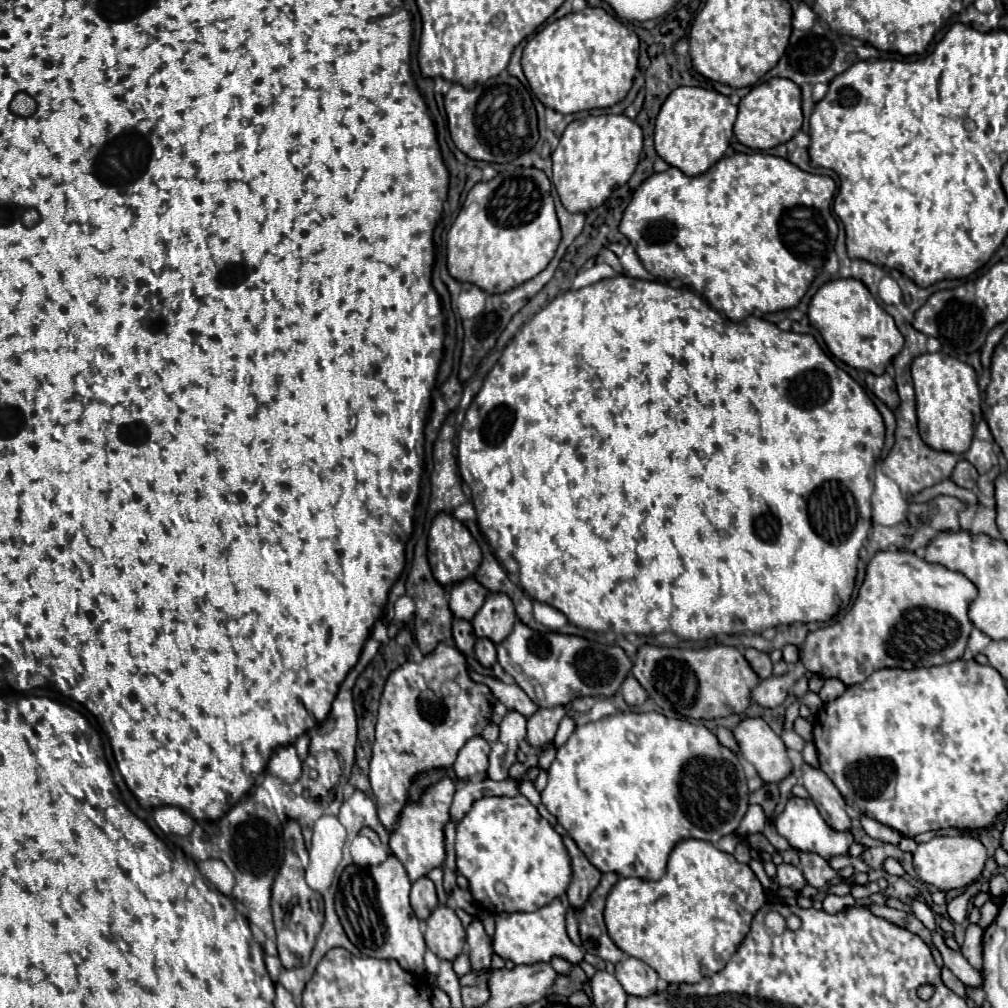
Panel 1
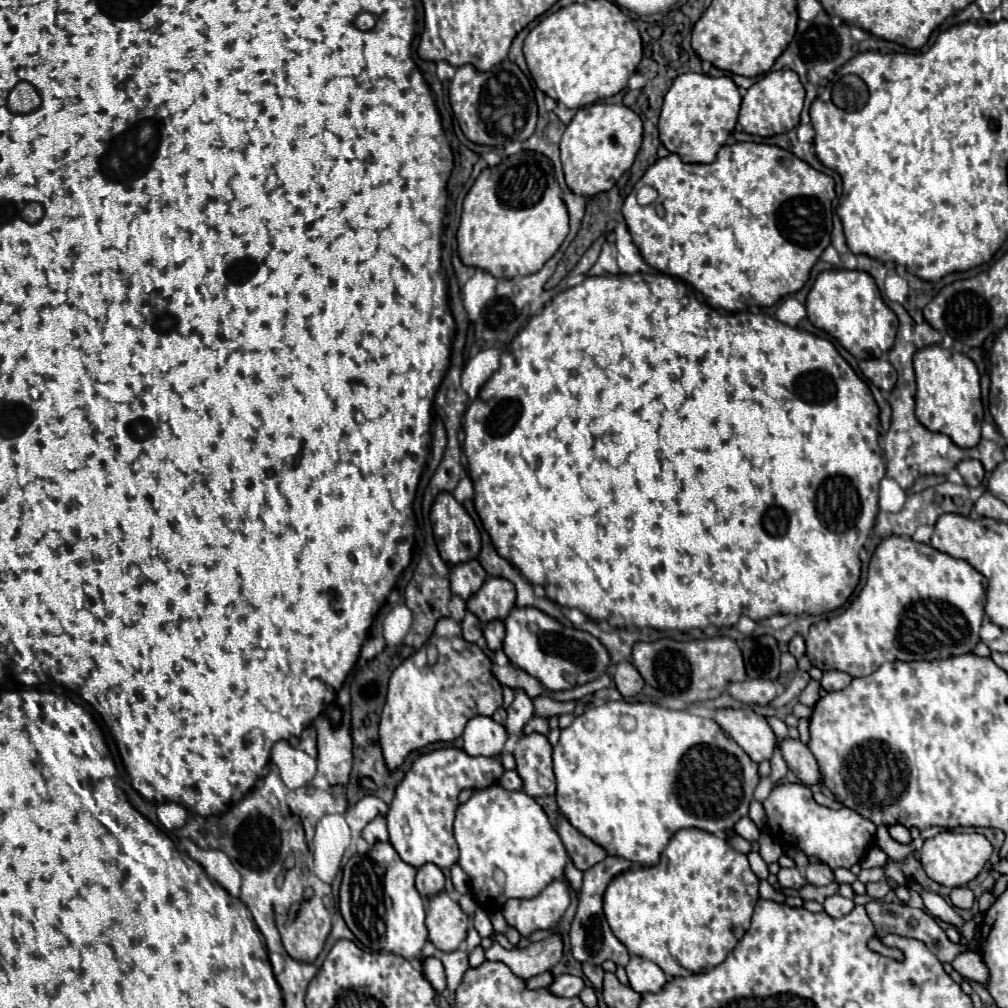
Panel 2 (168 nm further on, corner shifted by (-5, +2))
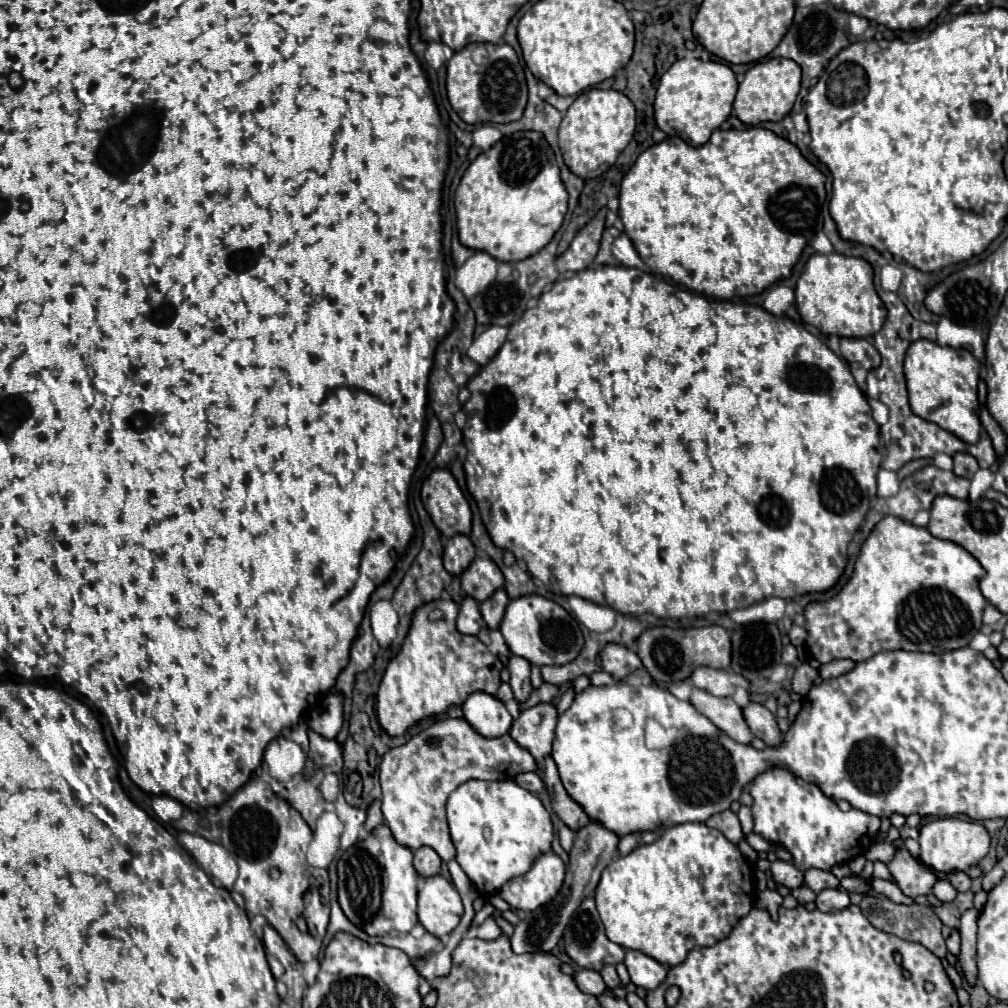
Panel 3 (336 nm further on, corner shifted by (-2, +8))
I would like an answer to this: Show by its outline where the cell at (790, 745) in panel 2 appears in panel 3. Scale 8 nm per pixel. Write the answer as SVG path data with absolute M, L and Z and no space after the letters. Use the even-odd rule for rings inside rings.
M750 701L746 707L742 707L744 719L752 731L754 737L762 739L766 745L778 745L780 743L780 731L776 725L776 717L760 703Z

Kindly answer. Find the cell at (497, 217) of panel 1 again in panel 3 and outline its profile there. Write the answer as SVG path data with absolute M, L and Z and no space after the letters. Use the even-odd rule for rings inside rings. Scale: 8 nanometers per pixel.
M518 131L516 135L502 137L488 151L482 151L462 175L454 197L460 243L478 251L486 251L498 261L522 261L550 243L552 235L564 221L566 205L568 193L560 179L560 169L548 141L538 131Z

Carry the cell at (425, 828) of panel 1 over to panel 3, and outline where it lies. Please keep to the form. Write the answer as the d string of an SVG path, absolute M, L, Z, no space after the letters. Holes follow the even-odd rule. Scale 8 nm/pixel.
M464 717L434 721L410 741L390 749L382 757L380 787L386 825L392 829L398 843L412 851L428 845L442 861L450 861L456 857L456 849L452 847L446 823L444 805L448 795L472 777L482 777L484 781L514 779L518 773L526 771L538 771L538 763L528 749L520 747L508 733L496 739L484 739L480 733L472 731L472 725Z

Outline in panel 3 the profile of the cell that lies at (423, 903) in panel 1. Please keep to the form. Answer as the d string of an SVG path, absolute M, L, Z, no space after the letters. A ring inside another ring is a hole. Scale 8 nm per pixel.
M420 847L414 851L414 867L422 877L432 877L440 873L442 859L432 847Z

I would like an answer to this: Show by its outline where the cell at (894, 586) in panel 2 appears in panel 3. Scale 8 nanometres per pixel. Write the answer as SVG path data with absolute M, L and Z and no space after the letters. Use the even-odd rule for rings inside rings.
M894 515L884 517L880 523L876 523L876 527L872 529L872 533L866 537L866 541L862 543L860 555L854 563L854 573L848 579L848 583L836 593L836 597L828 599L828 601L814 601L806 605L804 611L804 619L806 619L806 631L808 631L808 639L806 639L806 647L810 651L810 655L818 661L818 663L828 663L834 659L852 659L852 661L866 661L872 655L880 653L880 651L894 651L894 649L904 649L904 651L926 651L926 653L934 653L934 651L952 651L952 649L960 649L966 647L972 637L980 631L982 627L982 611L986 605L984 595L978 589L980 579L986 575L984 567L978 563L976 557L972 557L964 547L960 547L958 543L952 541L944 541L938 539L934 535L930 535L930 531L926 527L916 527L910 521L898 519Z

